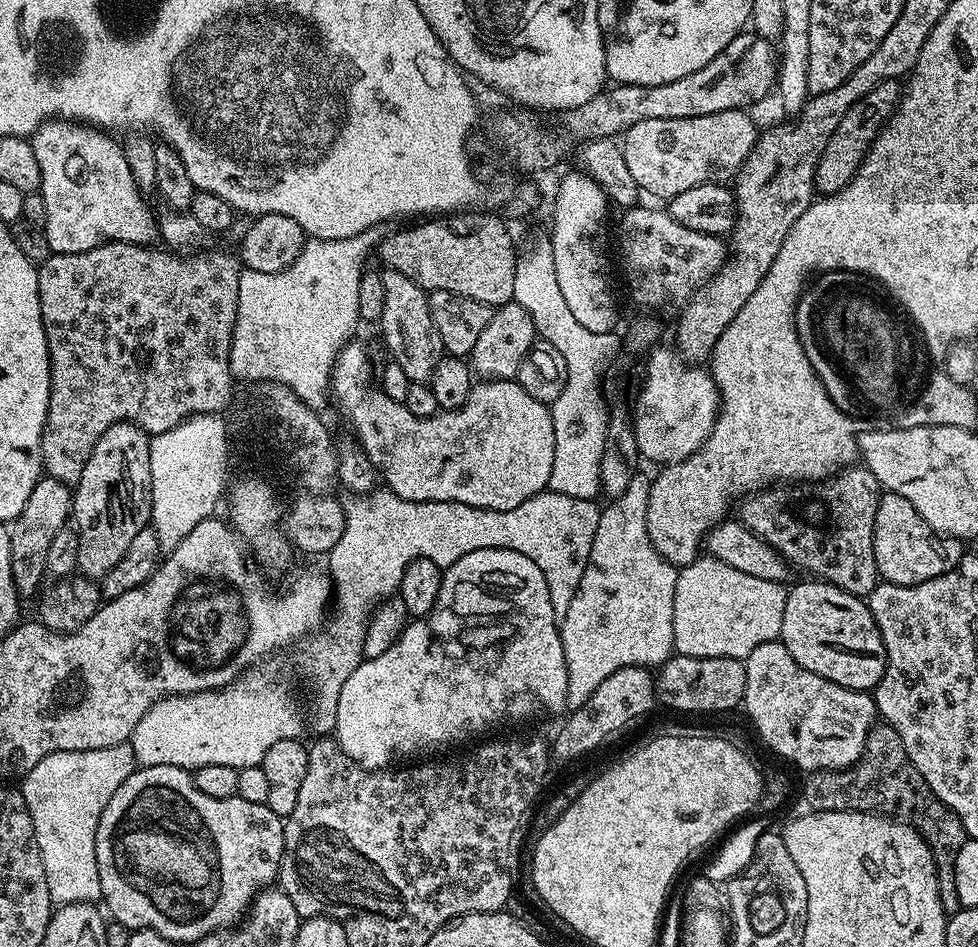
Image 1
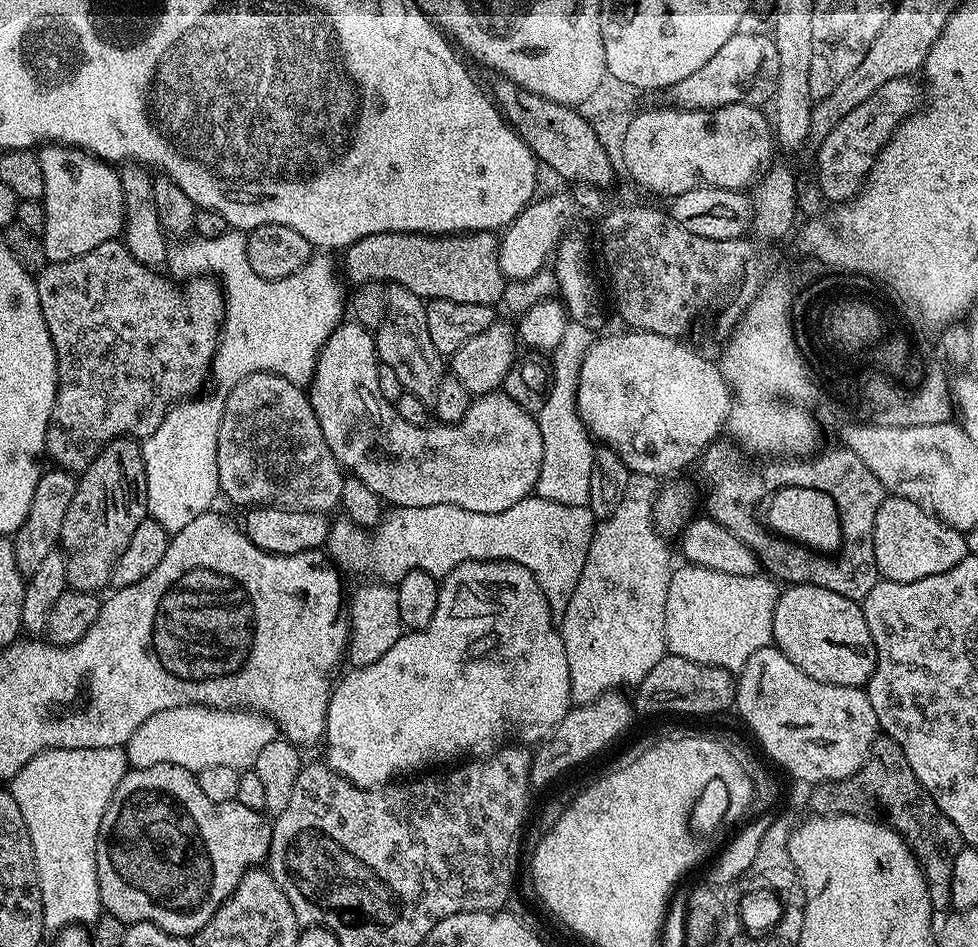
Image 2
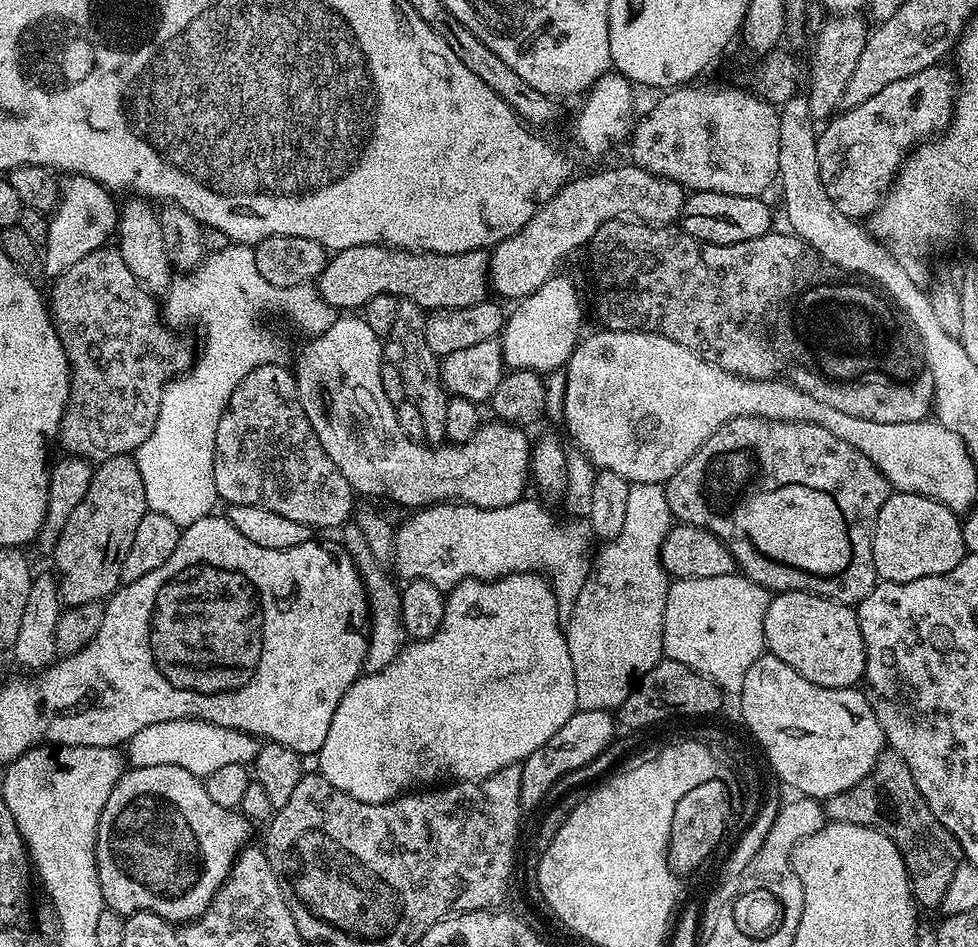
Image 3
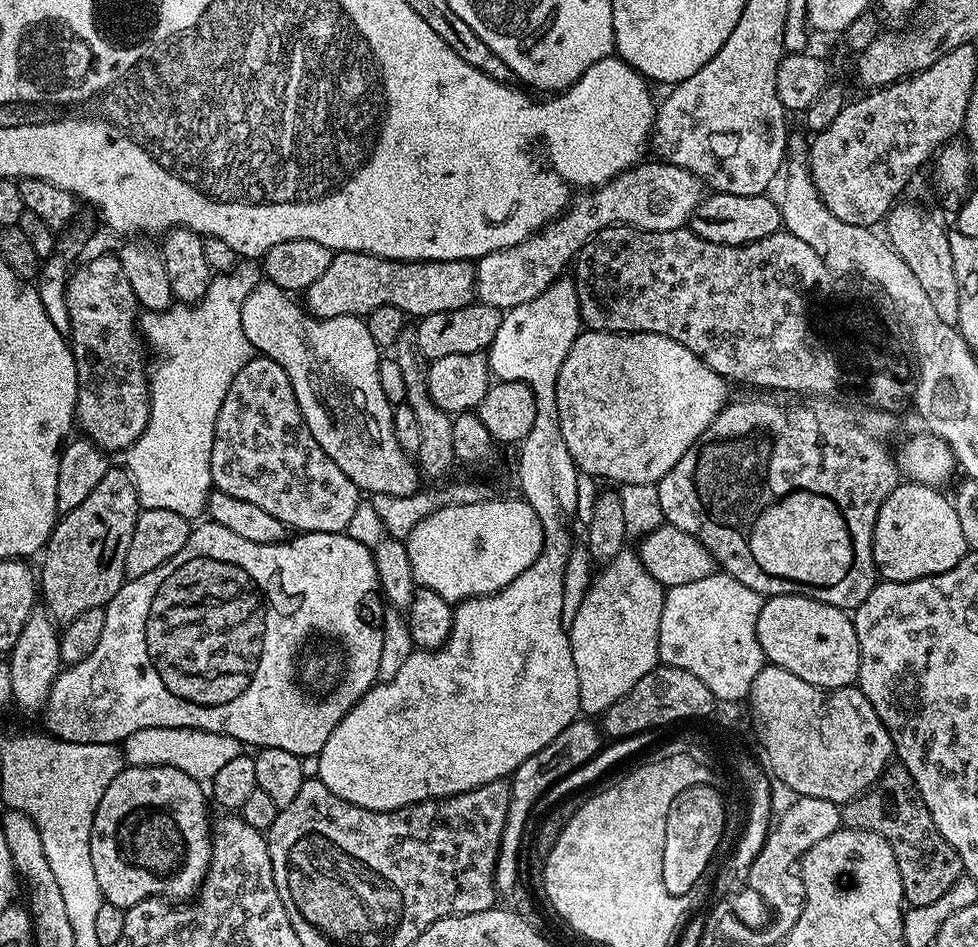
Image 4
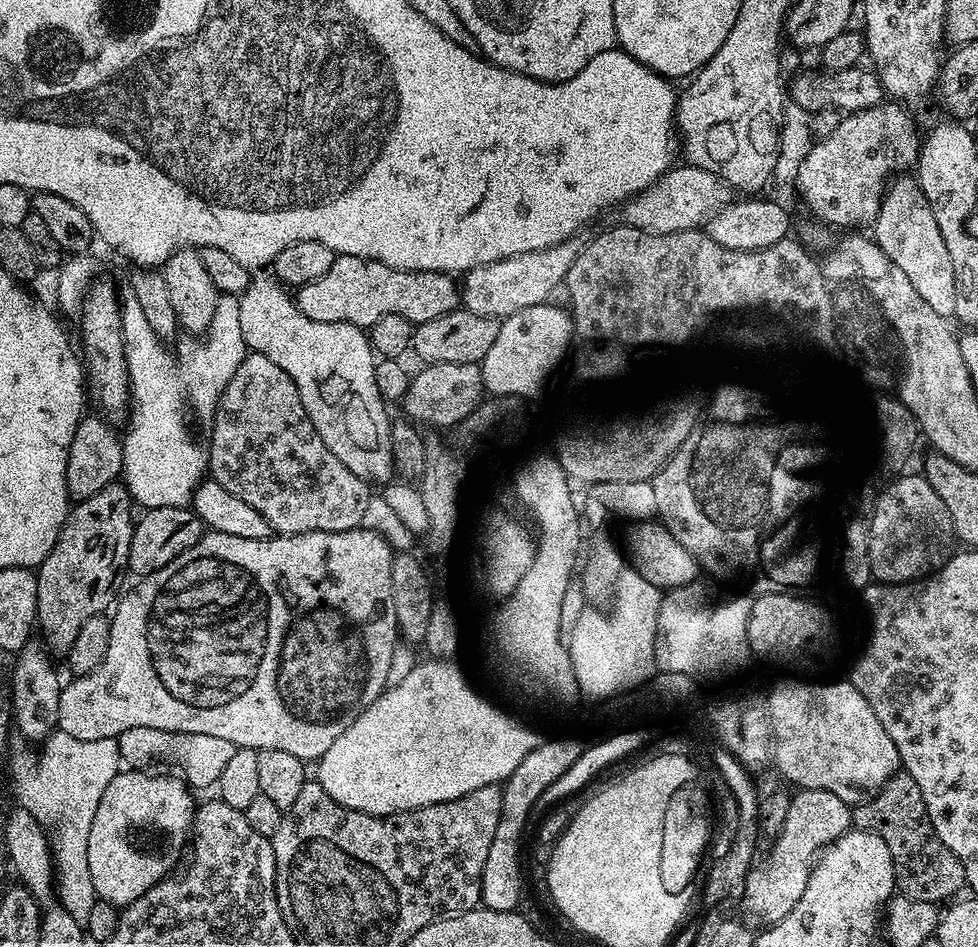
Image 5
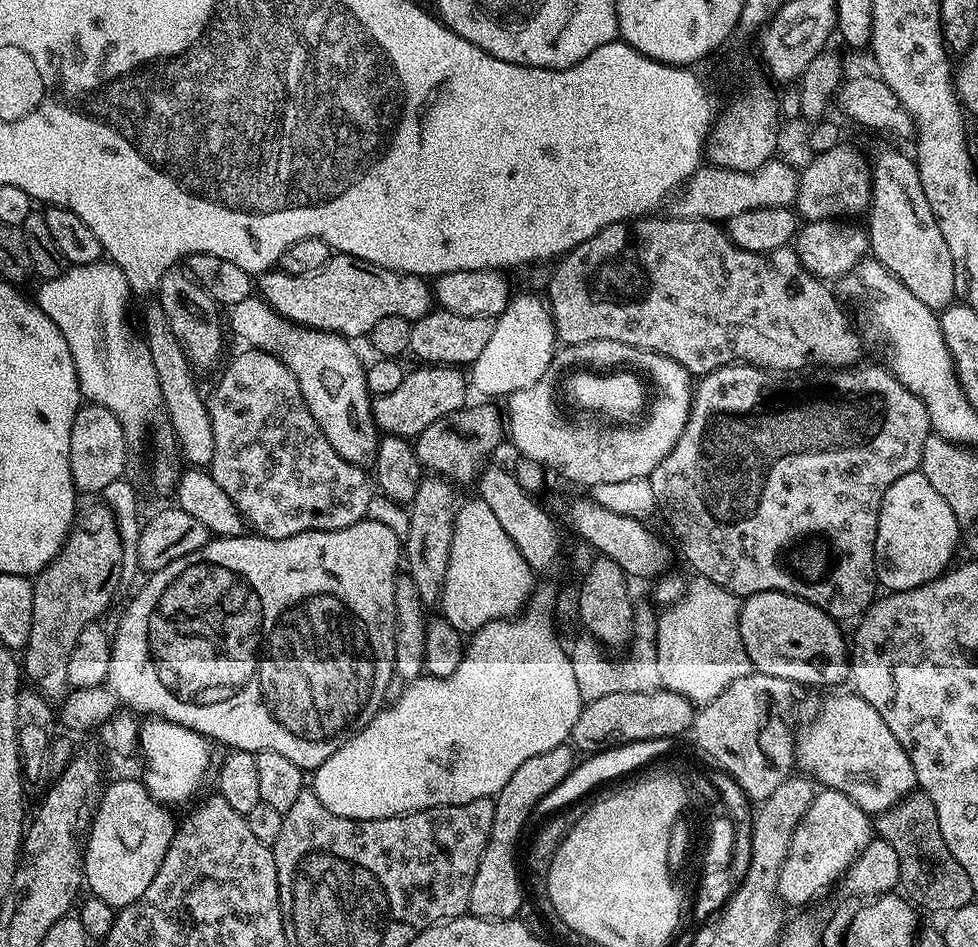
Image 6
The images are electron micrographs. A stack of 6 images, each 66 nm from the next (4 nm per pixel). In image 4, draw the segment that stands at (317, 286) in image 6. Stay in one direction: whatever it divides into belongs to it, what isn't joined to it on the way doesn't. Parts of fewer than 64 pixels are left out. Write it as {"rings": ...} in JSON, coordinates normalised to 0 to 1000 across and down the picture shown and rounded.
{"rings":[[[373,266],[343,267],[329,294],[313,305],[314,328],[332,338],[343,334],[375,335],[387,323],[407,323],[414,335],[428,336],[450,329],[453,325],[471,325],[487,317],[487,280],[481,275],[395,275]]]}

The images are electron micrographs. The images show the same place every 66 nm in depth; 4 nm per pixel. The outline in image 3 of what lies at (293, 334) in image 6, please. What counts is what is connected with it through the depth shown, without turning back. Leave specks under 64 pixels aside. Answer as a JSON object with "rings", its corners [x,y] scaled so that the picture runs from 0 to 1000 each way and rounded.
{"rings":[[[349,333],[339,341],[337,348],[318,356],[314,362],[301,388],[309,433],[317,450],[321,450],[321,458],[325,458],[325,467],[329,467],[329,475],[333,475],[333,479],[337,479],[337,488],[350,496],[350,505],[358,509],[361,521],[402,528],[416,539],[455,530],[484,532],[490,536],[516,536],[537,523],[536,514],[542,511],[544,469],[532,457],[535,455],[524,450],[495,450],[474,469],[455,467],[449,471],[423,466],[414,458],[411,450],[407,450],[405,428],[401,426],[400,418],[391,416],[391,403],[395,399],[391,356],[382,353],[367,333]]]}

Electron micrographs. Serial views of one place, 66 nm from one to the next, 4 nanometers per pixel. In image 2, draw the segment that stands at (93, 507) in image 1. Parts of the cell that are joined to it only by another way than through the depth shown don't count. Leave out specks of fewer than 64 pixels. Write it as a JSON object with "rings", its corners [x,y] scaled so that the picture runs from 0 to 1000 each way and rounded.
{"rings":[[[131,463],[116,465],[113,469],[102,474],[97,486],[81,504],[76,530],[72,530],[72,539],[67,539],[67,551],[63,551],[61,579],[70,603],[70,621],[79,626],[95,627],[101,626],[101,621],[109,622],[121,598],[121,589],[125,589],[129,577],[133,577],[133,568],[137,568],[137,560],[143,558],[144,551],[150,545],[150,505],[144,470]]]}

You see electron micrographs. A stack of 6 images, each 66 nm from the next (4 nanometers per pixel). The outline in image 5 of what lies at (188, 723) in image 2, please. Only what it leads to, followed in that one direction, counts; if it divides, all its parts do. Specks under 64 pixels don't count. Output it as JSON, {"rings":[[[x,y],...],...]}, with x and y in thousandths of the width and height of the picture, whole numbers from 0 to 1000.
{"rings":[[[141,765],[133,771],[122,774],[123,801],[132,812],[147,813],[158,803],[173,803],[185,811],[187,823],[197,833],[216,833],[241,795],[241,787],[231,779],[219,779],[210,773],[167,773],[152,769],[150,765]]]}

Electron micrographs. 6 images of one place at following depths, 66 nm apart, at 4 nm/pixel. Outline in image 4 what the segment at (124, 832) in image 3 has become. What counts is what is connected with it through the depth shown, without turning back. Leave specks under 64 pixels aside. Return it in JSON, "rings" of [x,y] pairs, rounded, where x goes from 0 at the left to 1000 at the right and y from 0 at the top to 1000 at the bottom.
{"rings":[[[131,809],[120,817],[112,830],[108,830],[108,838],[104,838],[104,847],[100,847],[96,872],[92,876],[92,907],[96,910],[96,927],[100,927],[107,951],[130,961],[141,952],[156,948],[188,952],[191,946],[192,949],[199,947],[209,935],[217,909],[218,867],[215,862],[213,866],[214,846],[210,833],[208,836],[204,832],[208,832],[206,825],[174,809]]]}

